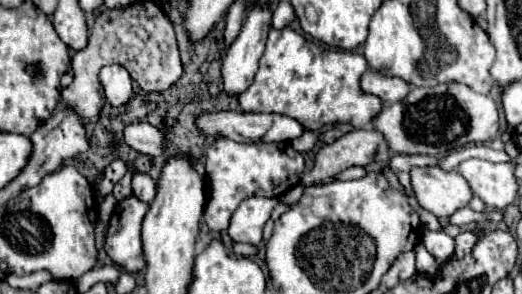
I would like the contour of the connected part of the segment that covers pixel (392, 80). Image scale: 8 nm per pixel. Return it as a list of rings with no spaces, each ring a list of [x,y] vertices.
[[[367,69],[365,75],[361,77],[361,89],[365,93],[373,93],[381,97],[385,103],[395,103],[395,101],[405,99],[411,87],[401,77],[389,77],[389,75],[383,75],[381,71]]]

